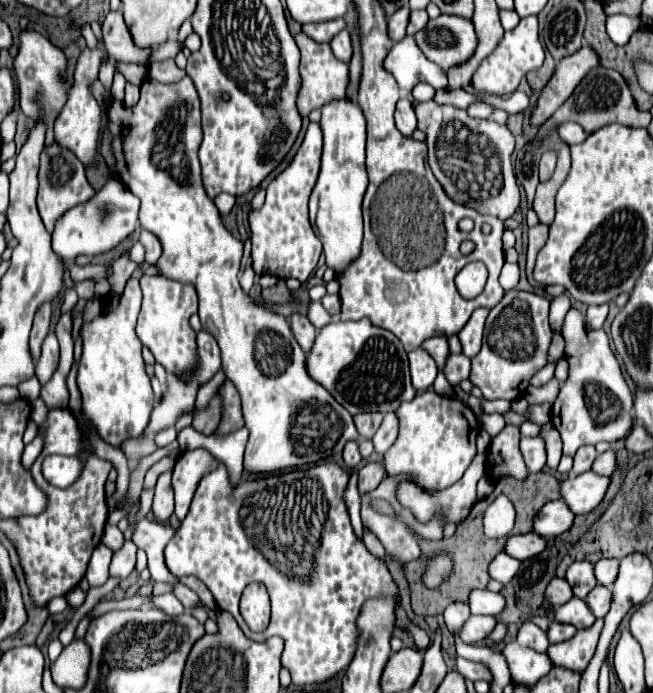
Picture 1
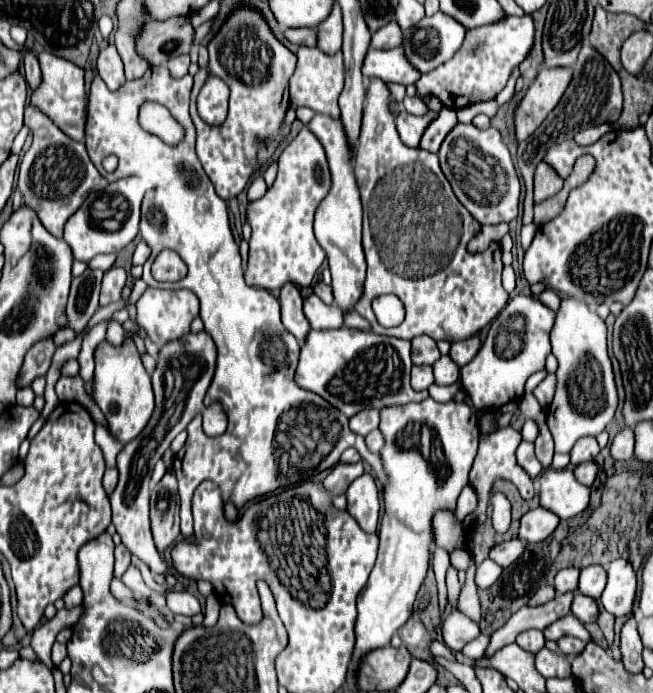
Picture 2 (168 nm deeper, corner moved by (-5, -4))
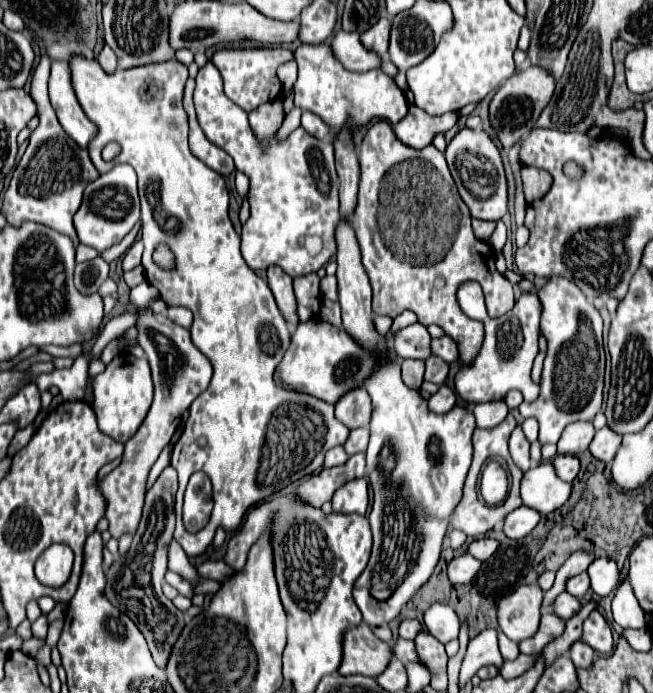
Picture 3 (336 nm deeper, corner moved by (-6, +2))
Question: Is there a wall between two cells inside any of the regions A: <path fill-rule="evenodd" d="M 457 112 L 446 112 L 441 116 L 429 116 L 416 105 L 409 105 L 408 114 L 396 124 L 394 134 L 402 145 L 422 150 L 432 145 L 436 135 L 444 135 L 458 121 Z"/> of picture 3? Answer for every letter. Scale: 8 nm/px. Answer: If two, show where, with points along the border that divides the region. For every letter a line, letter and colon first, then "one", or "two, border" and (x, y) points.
A: one

